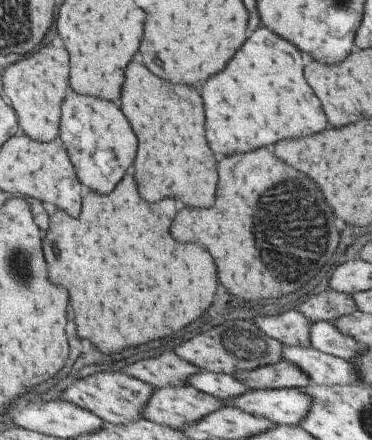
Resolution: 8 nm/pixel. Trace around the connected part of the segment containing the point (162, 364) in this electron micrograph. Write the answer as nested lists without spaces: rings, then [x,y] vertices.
[[[163,353],[157,359],[133,363],[121,371],[152,385],[156,389],[169,386],[187,386],[190,384],[190,379],[201,369],[175,353]]]

